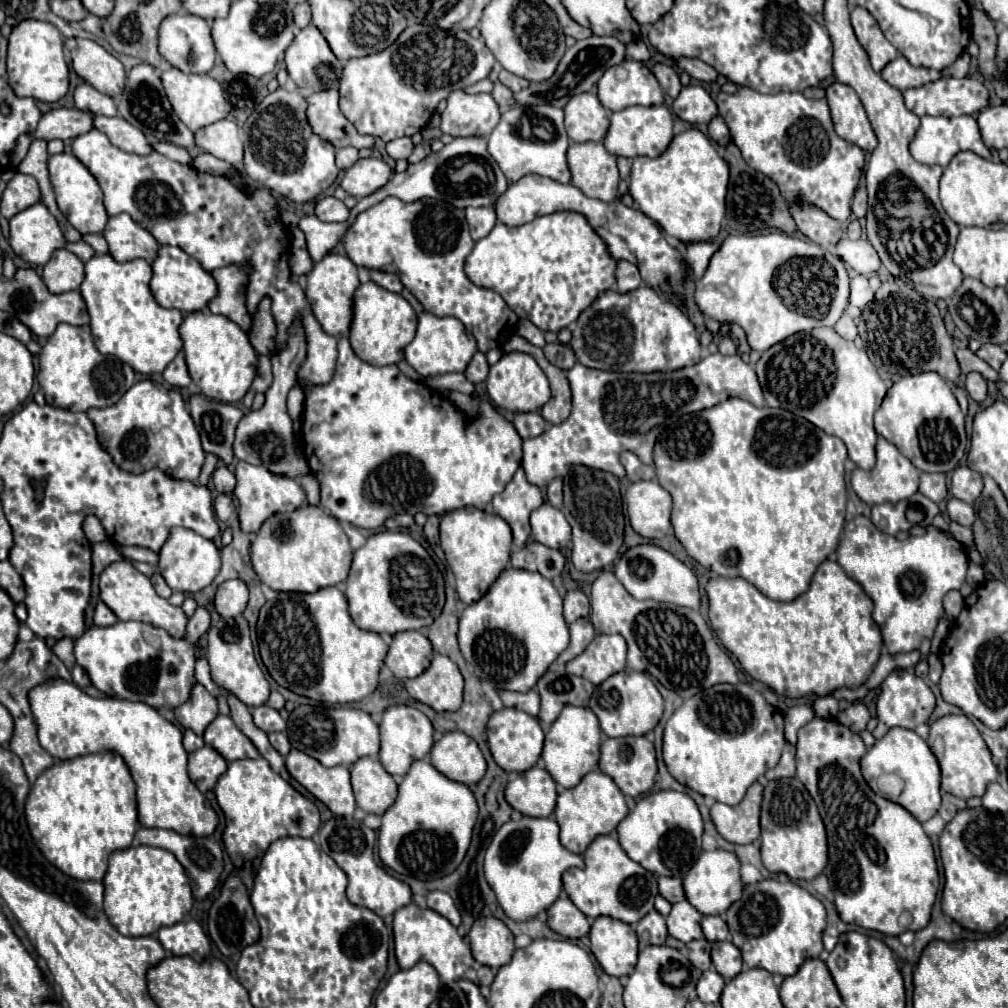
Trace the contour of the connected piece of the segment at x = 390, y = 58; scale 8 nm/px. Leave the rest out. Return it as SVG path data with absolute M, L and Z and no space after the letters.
M413 24L383 52L345 64L339 106L361 134L381 138L383 142L413 136L429 124L441 100L453 90L463 90L487 78L495 62L485 42L473 38L469 32Z

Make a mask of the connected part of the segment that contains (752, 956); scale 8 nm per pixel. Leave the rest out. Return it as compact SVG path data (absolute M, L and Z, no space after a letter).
M763 880L743 888L743 896L725 914L733 944L741 950L747 968L763 968L771 974L793 976L809 958L823 950L823 930L827 924L825 906L795 882Z

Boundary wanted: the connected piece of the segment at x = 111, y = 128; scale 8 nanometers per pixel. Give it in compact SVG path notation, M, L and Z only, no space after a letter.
M95 116L95 128L99 132L107 134L107 138L111 140L113 146L117 146L125 152L133 152L139 156L149 156L155 152L151 142L145 138L145 134L141 130L133 128L127 120L121 120L121 116L113 116L113 118Z

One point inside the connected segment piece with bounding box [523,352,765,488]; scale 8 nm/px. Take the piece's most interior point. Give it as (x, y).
(612, 411)

